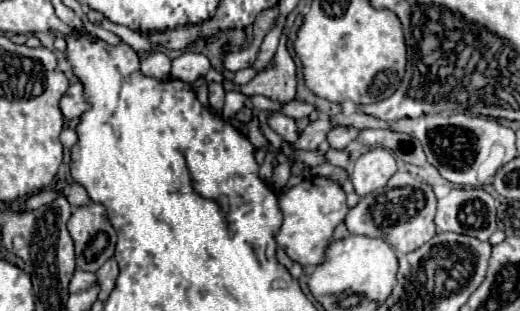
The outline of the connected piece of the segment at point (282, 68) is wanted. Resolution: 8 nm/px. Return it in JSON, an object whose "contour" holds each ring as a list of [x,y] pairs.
{"contour":[[[286,35],[280,37],[278,43],[278,51],[274,57],[274,65],[262,73],[258,73],[248,85],[236,85],[236,83],[228,83],[230,79],[224,81],[224,89],[226,91],[240,91],[244,95],[264,95],[270,97],[274,101],[280,103],[288,103],[296,97],[296,65],[294,59],[290,57],[288,49],[286,49]]]}

